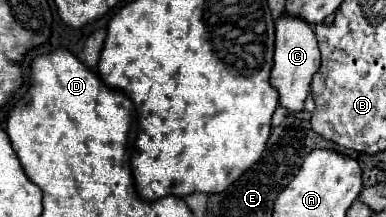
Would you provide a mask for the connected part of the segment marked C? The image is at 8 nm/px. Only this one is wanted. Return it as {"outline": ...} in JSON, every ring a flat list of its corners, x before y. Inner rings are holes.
{"outline":[[279,16,275,20,275,64,271,70,273,86,279,90,279,104,285,106,289,112,301,110,311,78,319,70,319,66,319,46,313,26,309,22,303,22,303,18,299,16]]}

